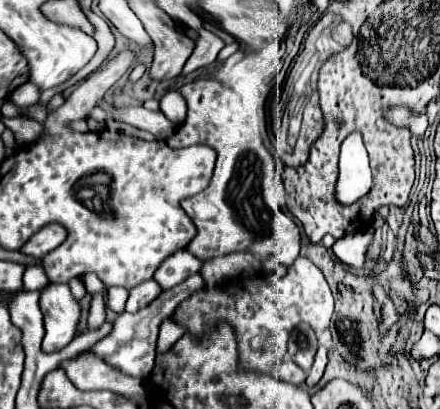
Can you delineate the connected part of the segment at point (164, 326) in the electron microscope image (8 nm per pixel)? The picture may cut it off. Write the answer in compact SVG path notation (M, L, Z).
M172 318L164 320L159 328L156 351L159 354L165 354L185 332L186 330L179 326Z

